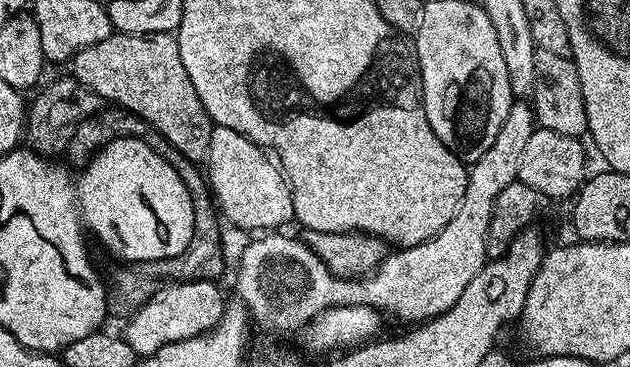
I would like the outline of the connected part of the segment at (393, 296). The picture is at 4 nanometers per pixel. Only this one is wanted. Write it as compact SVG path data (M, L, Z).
M515 101L499 125L499 134L495 145L479 157L468 168L469 180L463 193L461 208L443 225L434 239L423 241L408 249L397 249L386 254L377 264L375 273L364 277L325 277L321 284L325 291L321 295L330 307L372 307L386 316L406 319L409 325L420 325L436 315L447 313L455 301L463 294L463 289L471 285L475 273L483 269L487 262L485 238L489 235L489 226L494 226L497 198L507 185L517 182L519 157L523 153L527 140L535 129L533 108L528 102Z

